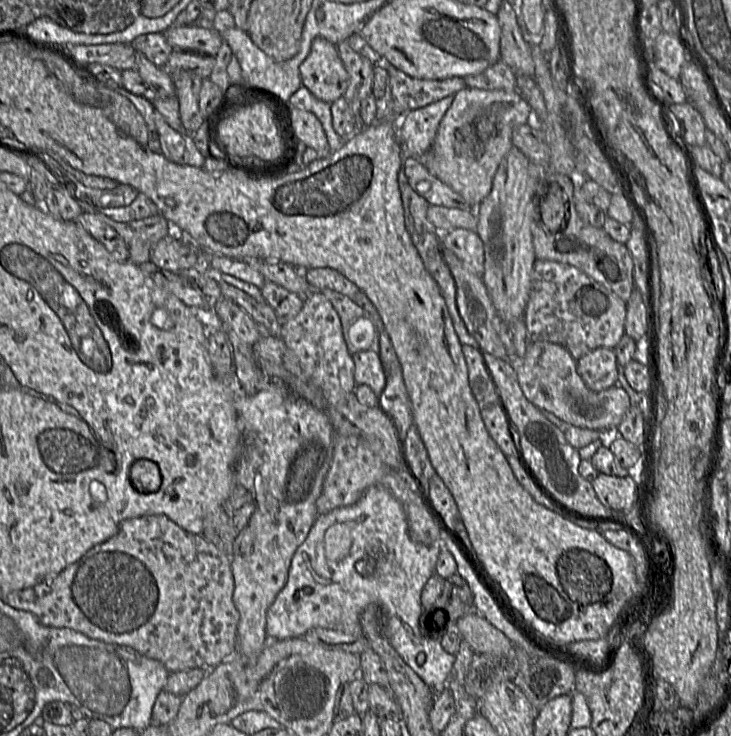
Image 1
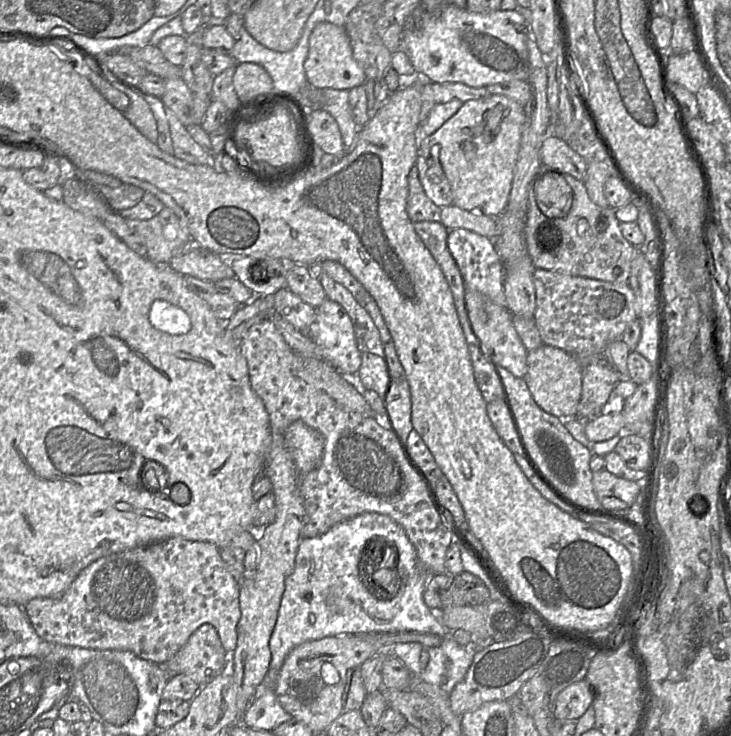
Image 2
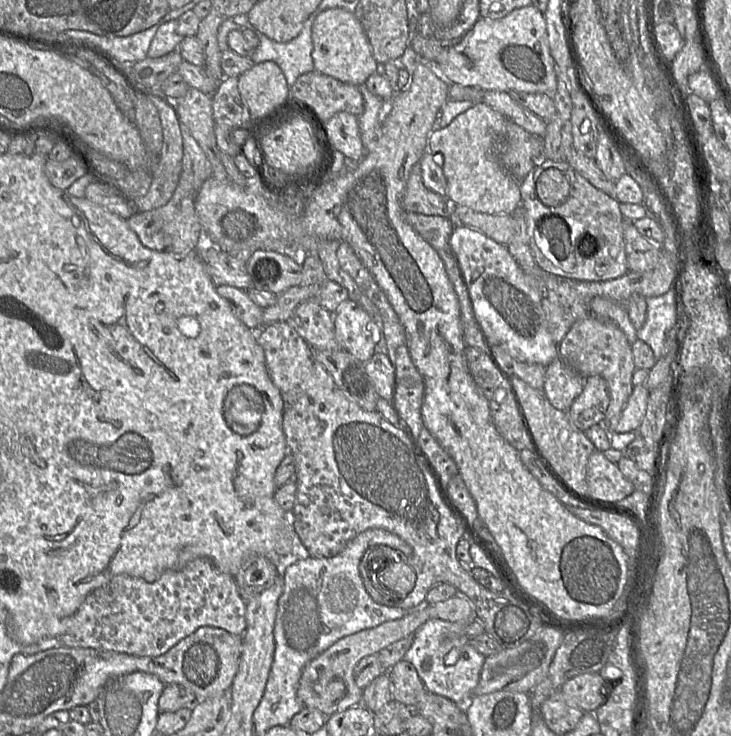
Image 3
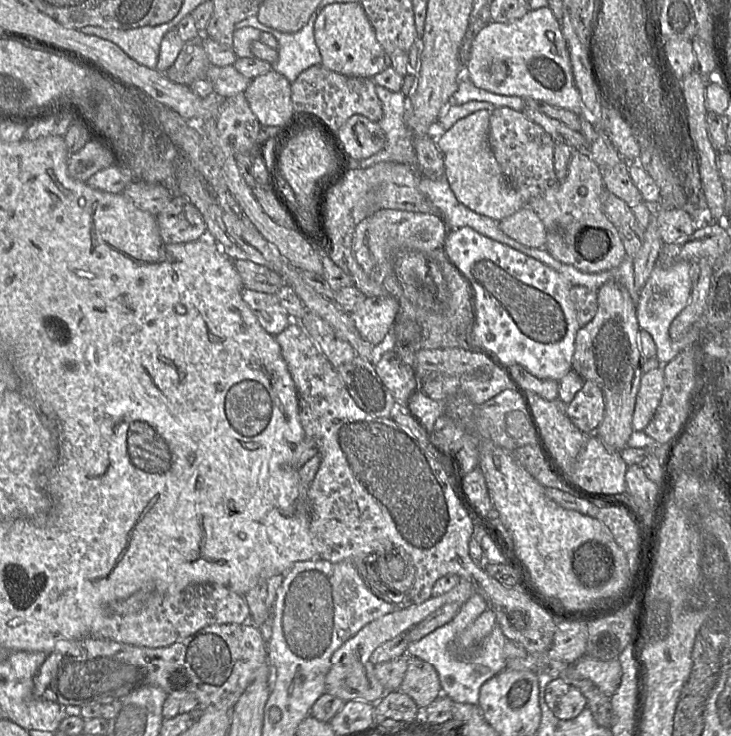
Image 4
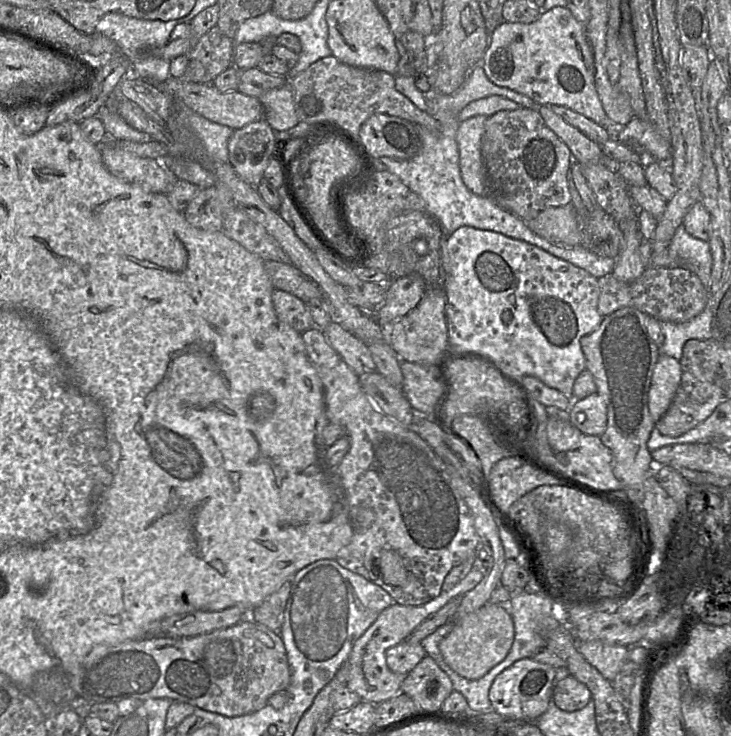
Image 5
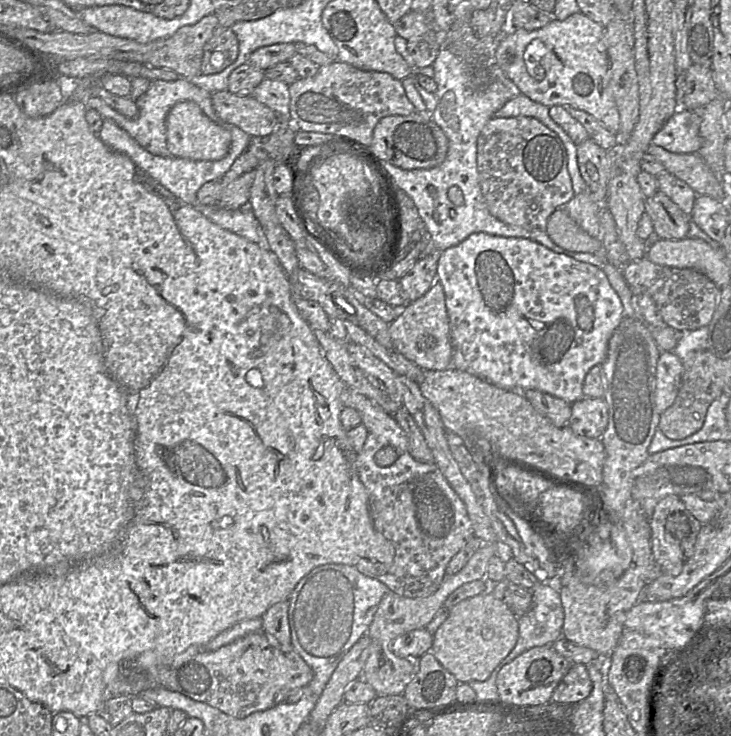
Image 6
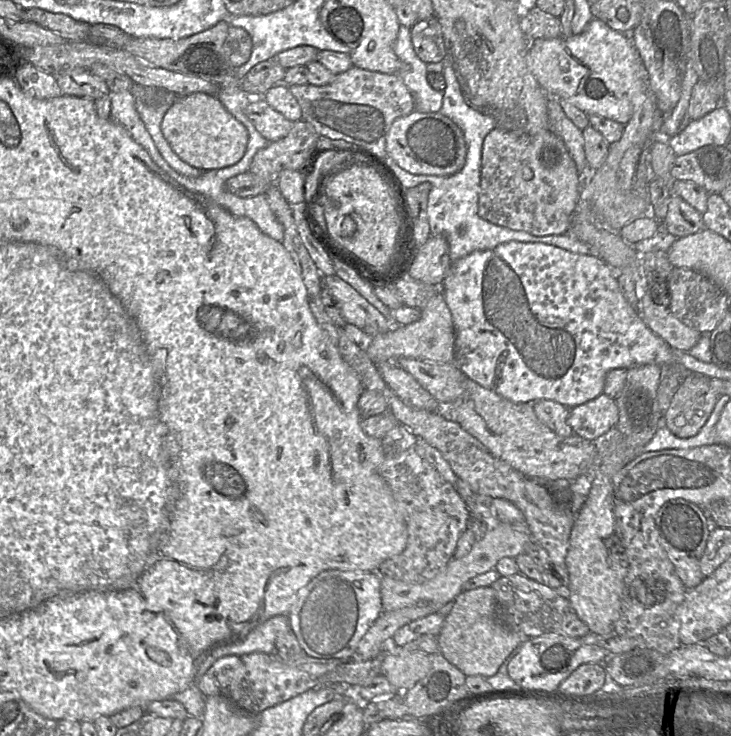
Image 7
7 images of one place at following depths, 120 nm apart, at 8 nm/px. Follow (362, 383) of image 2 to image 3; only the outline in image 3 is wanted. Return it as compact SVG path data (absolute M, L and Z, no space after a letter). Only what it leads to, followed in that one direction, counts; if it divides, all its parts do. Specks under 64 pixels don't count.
M387 353L374 354L365 364L365 371L377 394L391 401L395 390L395 367Z

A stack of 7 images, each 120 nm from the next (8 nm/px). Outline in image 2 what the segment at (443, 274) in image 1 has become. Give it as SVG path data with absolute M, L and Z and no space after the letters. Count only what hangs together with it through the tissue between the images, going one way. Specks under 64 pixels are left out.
M422 221L413 223L413 225L415 232L431 252L447 280L467 344L480 346L480 341L472 330L465 307L466 285L456 261L448 249L449 230L441 222Z

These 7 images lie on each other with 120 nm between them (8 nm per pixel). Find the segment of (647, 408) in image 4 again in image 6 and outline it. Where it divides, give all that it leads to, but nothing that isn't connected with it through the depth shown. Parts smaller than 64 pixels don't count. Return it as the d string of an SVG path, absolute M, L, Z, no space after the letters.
M673 351L661 352L657 369L654 401L659 414L675 401L680 389L683 361Z

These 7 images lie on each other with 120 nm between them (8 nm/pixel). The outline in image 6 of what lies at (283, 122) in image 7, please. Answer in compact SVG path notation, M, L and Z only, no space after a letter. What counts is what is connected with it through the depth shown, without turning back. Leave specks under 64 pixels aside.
M228 90L212 93L212 106L224 122L237 126L251 137L270 135L281 123L281 117L251 95Z

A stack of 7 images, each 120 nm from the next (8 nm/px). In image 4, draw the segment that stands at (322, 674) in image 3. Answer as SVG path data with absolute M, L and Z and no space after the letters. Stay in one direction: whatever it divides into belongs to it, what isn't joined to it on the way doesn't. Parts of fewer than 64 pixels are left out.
M460 579L455 587L442 595L431 597L421 604L408 608L397 608L393 612L366 624L333 653L330 669L325 676L325 692L345 702L362 700L371 704L377 703L385 695L386 690L375 676L375 665L370 662L372 652L381 644L408 632L444 605L450 603L464 604L473 593L472 584L466 579Z

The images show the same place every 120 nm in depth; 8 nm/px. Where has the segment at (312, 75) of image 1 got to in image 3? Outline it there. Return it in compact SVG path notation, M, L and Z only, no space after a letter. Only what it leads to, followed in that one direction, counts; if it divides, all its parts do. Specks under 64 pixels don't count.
M343 8L321 12L312 26L314 70L337 80L360 86L378 69L378 62L361 22L354 13Z

